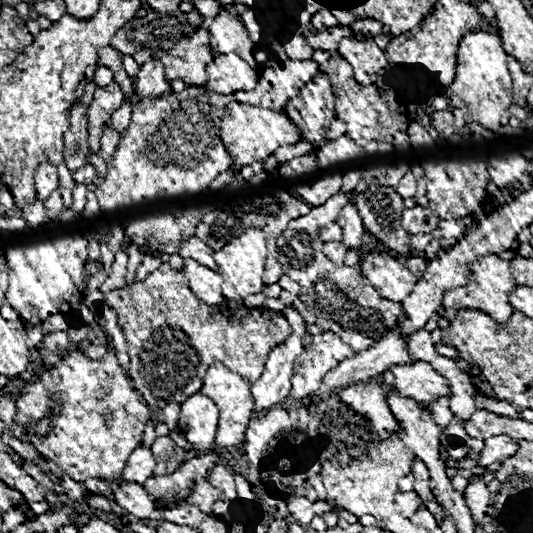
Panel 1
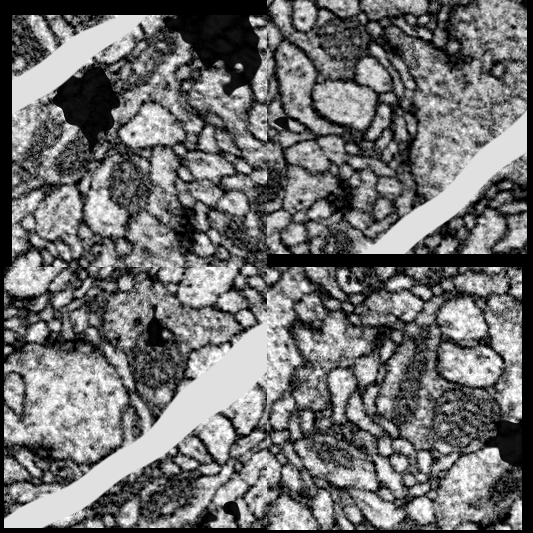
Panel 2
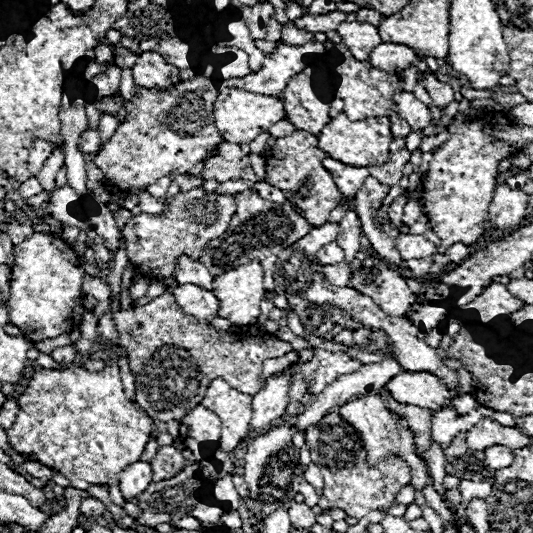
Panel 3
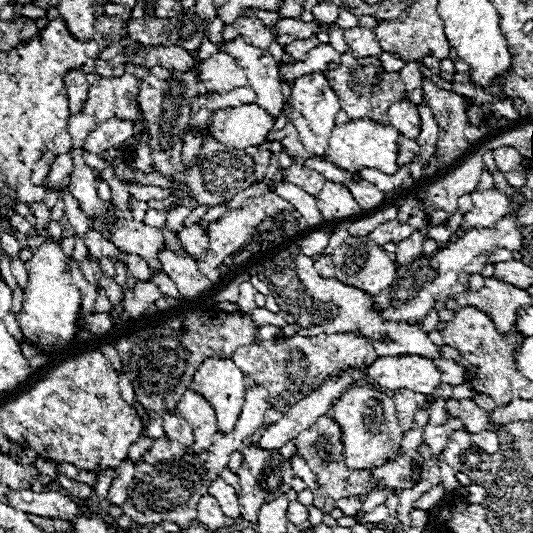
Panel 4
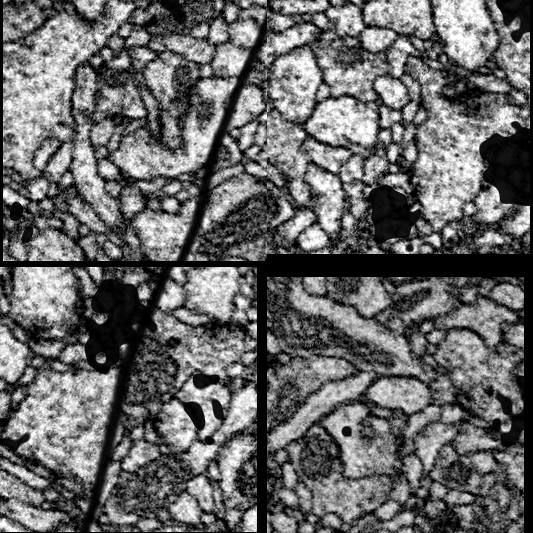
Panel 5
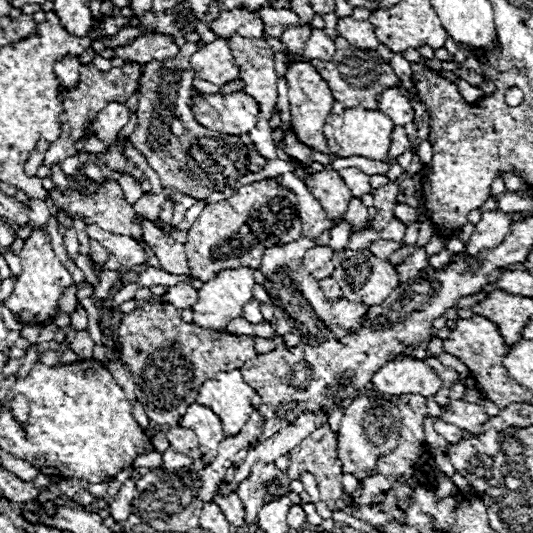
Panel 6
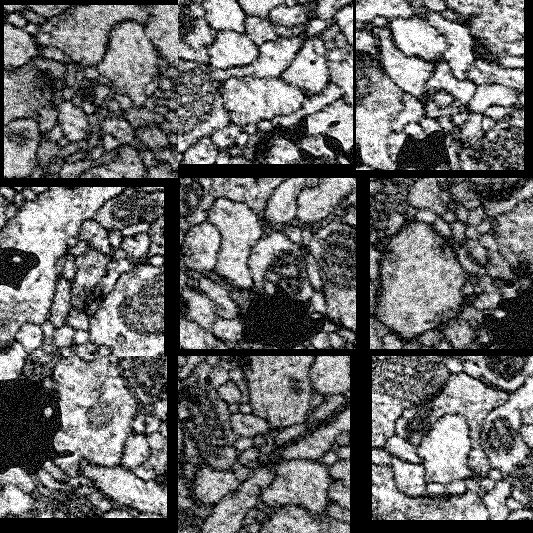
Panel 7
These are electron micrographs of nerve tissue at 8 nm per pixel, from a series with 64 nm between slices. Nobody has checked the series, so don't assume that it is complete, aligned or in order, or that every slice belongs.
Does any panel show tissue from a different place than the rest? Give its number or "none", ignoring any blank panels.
none

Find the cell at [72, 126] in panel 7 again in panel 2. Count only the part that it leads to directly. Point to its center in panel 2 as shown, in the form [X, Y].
[369, 72]

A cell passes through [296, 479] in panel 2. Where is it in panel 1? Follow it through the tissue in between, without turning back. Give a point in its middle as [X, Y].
[36, 216]

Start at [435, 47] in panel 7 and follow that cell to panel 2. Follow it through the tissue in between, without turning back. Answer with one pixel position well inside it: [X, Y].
[154, 126]

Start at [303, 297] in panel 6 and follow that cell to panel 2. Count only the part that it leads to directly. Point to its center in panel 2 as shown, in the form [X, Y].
[27, 28]

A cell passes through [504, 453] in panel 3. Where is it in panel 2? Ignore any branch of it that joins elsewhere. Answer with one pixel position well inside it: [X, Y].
[233, 202]

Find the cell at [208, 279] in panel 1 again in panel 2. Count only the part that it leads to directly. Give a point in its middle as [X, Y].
[170, 272]

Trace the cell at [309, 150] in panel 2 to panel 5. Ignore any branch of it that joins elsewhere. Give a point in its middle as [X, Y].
[327, 188]

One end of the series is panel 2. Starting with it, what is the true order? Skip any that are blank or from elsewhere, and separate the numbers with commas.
2, 6, 4, 5, 3, 1, 7

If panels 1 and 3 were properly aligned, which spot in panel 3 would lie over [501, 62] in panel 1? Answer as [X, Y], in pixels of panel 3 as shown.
[498, 38]

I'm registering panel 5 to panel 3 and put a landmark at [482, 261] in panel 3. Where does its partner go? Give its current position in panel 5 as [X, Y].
[473, 246]

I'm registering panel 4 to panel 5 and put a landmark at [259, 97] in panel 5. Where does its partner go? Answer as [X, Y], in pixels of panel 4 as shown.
[274, 116]

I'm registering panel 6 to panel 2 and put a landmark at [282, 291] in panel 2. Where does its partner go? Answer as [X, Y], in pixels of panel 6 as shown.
[38, 44]

